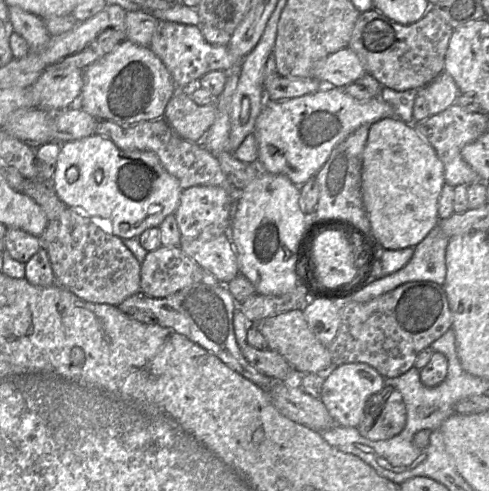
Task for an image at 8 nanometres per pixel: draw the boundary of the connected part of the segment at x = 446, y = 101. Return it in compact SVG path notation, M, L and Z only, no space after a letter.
M445 72L423 87L423 96L427 101L430 116L443 112L454 104L459 94L455 81Z

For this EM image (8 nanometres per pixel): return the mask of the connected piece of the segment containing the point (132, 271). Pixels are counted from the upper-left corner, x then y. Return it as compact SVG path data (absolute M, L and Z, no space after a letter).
M66 207L59 217L49 221L41 241L49 256L55 284L69 290L79 298L92 303L118 307L124 300L140 292L141 263L125 246L122 239L106 232L88 215Z

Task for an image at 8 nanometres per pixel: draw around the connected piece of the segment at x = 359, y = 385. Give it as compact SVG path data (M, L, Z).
M343 364L338 367L332 367L332 369L327 372L327 377L325 378L325 382L322 386L321 401L325 405L336 425L348 428L357 428L364 419L367 402L378 398L376 394L378 394L384 388L384 386L385 378L368 364Z

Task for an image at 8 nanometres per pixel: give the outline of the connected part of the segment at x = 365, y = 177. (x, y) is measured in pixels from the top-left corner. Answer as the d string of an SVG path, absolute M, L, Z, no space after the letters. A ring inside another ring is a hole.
M392 117L369 125L362 154L361 195L371 235L384 250L414 248L438 224L437 204L445 184L443 164L413 124Z

